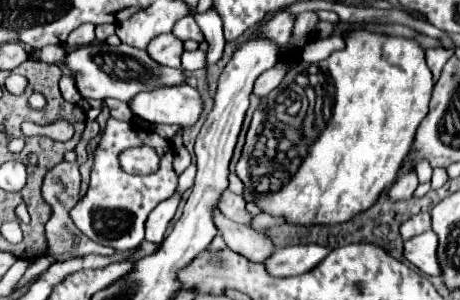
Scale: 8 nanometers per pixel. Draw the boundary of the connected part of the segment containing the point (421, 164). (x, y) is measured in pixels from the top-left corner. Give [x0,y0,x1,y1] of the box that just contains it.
[415,160,433,183]

